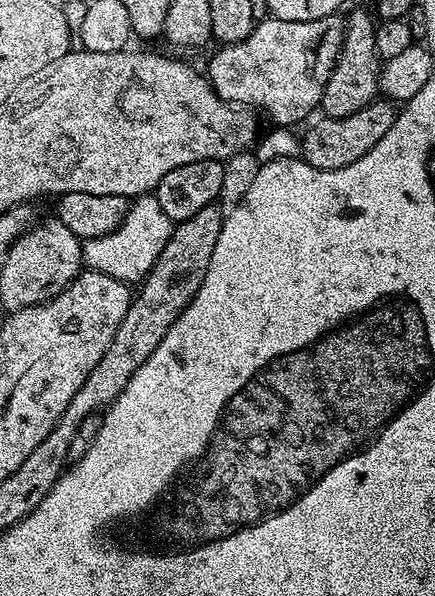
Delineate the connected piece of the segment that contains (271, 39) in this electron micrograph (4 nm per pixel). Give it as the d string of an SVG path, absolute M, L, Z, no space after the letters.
M340 14L314 18L310 22L265 18L250 35L242 38L242 42L217 47L217 52L213 54L208 68L206 67L208 81L212 83L212 89L229 104L243 106L249 110L261 108L276 126L296 126L299 120L306 119L312 111L320 108L326 82L342 50L345 27L345 17Z

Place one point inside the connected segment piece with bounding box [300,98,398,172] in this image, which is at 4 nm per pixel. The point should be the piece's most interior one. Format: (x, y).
(332, 143)

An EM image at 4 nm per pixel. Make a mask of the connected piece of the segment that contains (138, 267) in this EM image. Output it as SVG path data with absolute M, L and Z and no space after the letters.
M154 194L135 197L120 223L111 232L83 241L83 267L93 272L110 274L110 278L118 278L129 286L139 285L154 262L158 262L158 254L162 254L166 242L170 242L173 227L174 221L166 218L166 213L162 211L162 206L158 206L158 198Z

